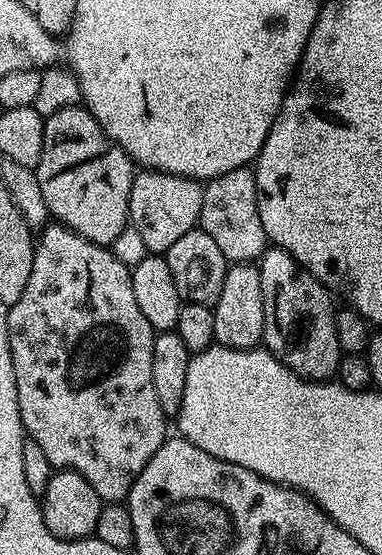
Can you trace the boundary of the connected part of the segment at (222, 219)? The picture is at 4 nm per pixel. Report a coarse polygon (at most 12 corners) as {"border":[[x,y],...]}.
{"border":[[250,166],[204,186],[200,228],[227,263],[268,248]]}

